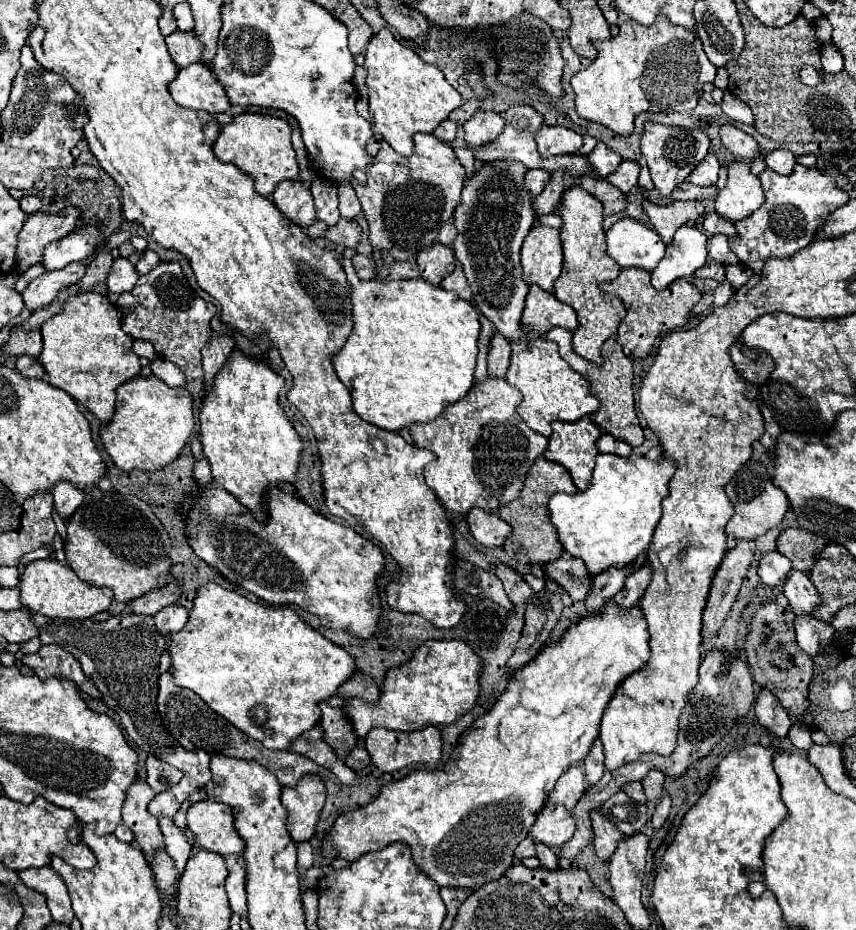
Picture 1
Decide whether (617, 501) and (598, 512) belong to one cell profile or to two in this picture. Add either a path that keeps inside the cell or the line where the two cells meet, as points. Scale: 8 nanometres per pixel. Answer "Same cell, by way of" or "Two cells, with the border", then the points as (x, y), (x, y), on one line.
Same cell, by way of (609, 513)

